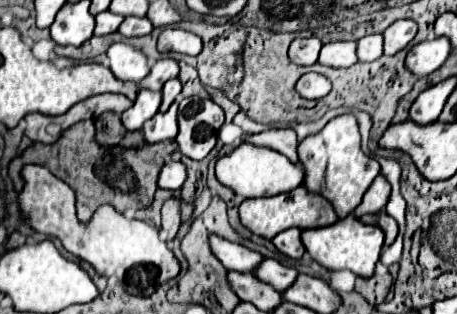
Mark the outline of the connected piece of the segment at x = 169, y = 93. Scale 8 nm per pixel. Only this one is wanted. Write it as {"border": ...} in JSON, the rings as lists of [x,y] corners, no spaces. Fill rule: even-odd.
{"border":[[[178,78],[168,80],[168,82],[164,84],[164,88],[162,88],[162,104],[160,104],[160,112],[166,112],[166,110],[170,108],[170,104],[176,100],[176,96],[180,94],[180,90],[182,90],[182,84],[180,84]]]}

